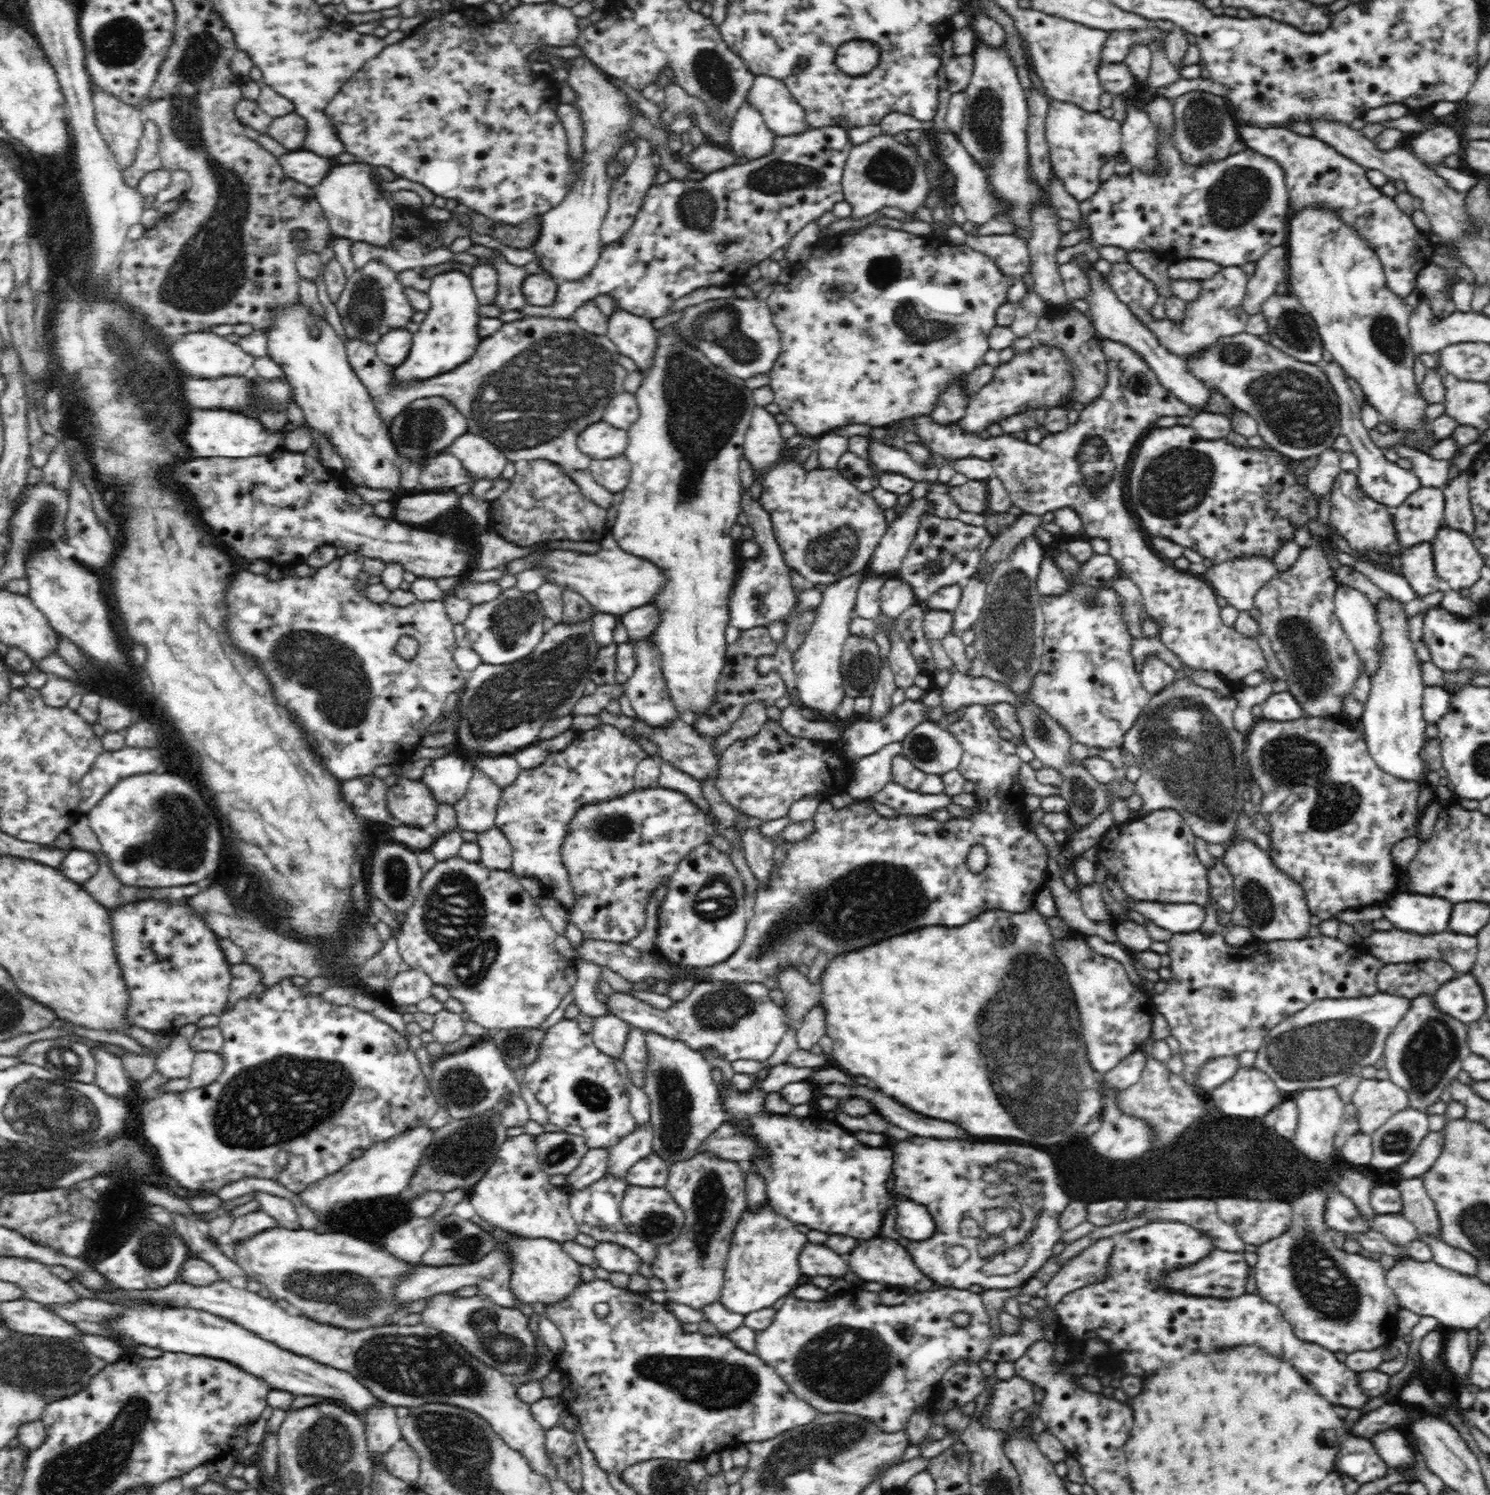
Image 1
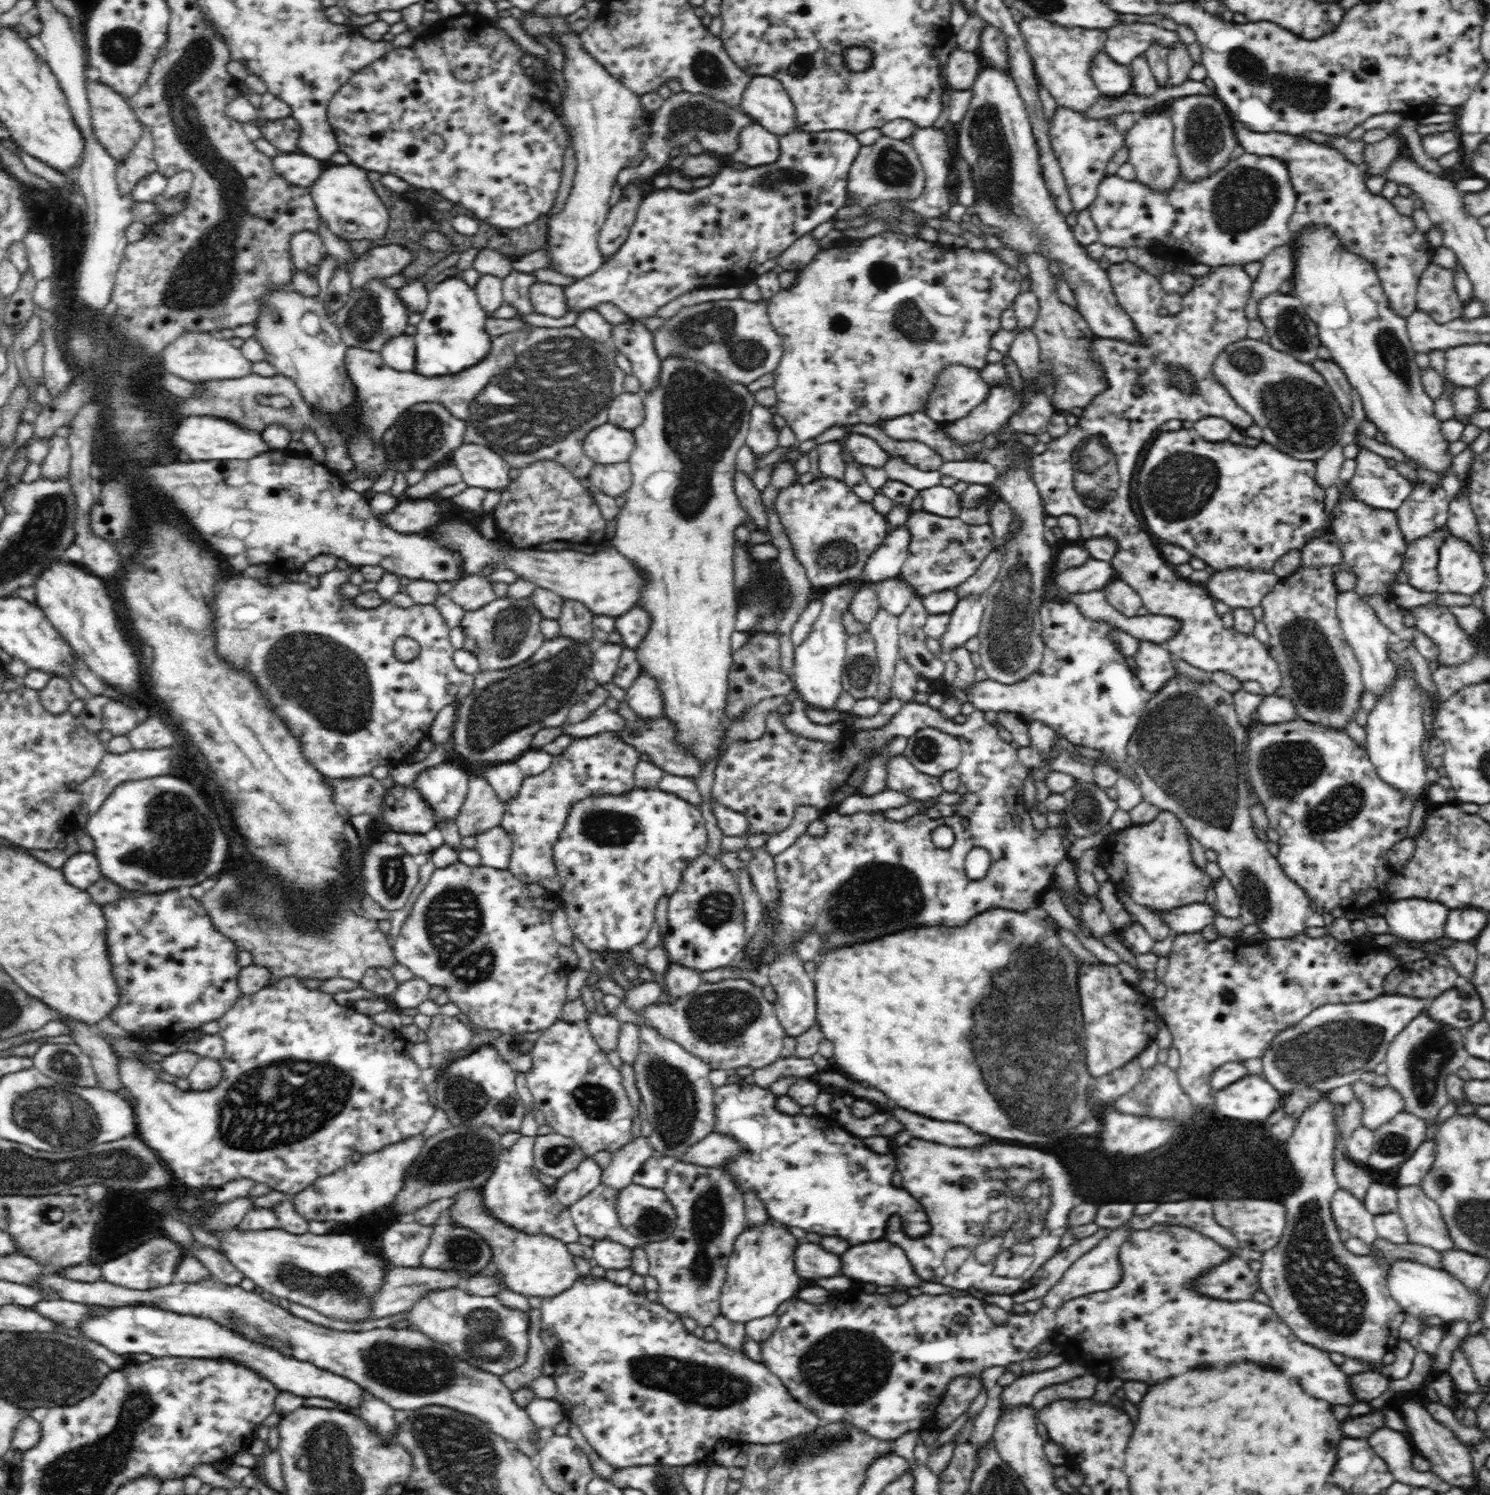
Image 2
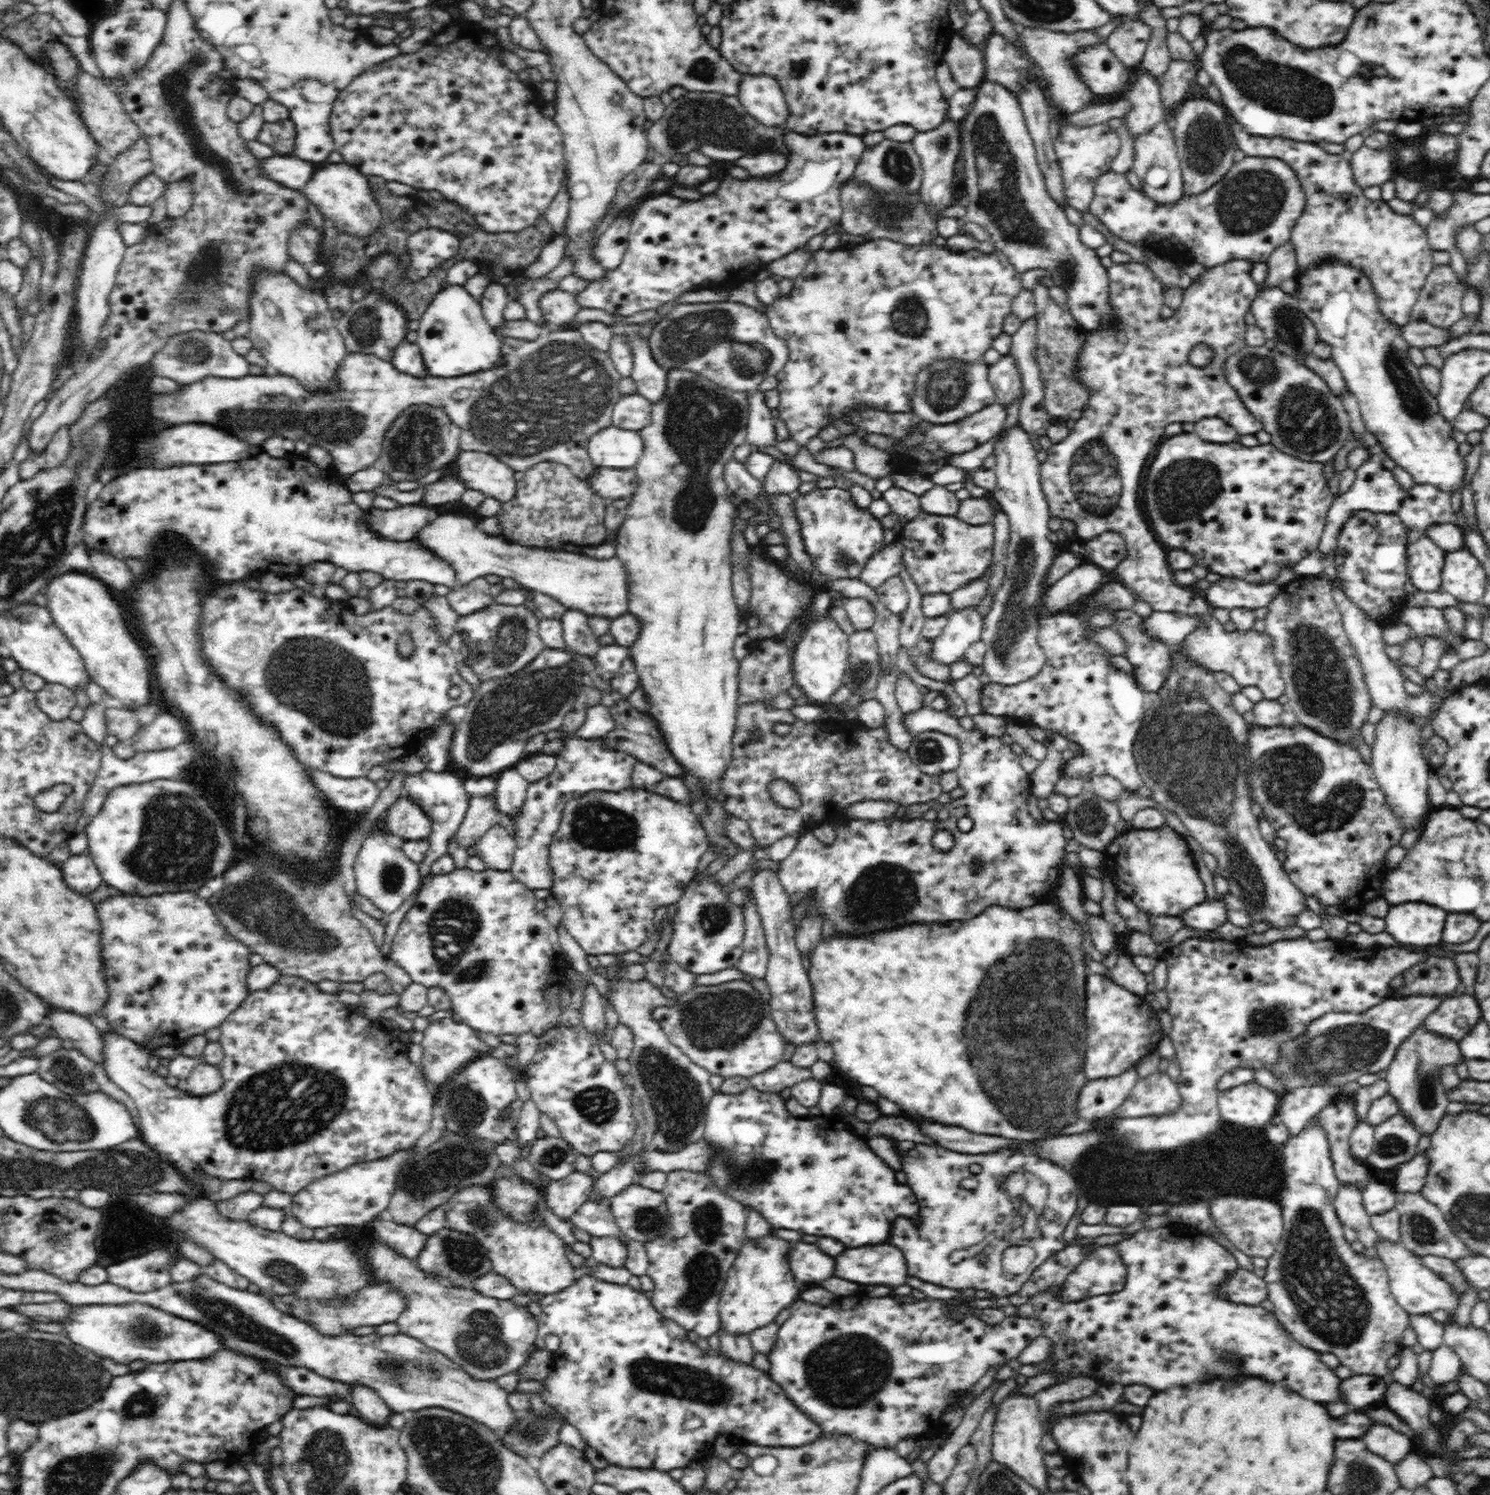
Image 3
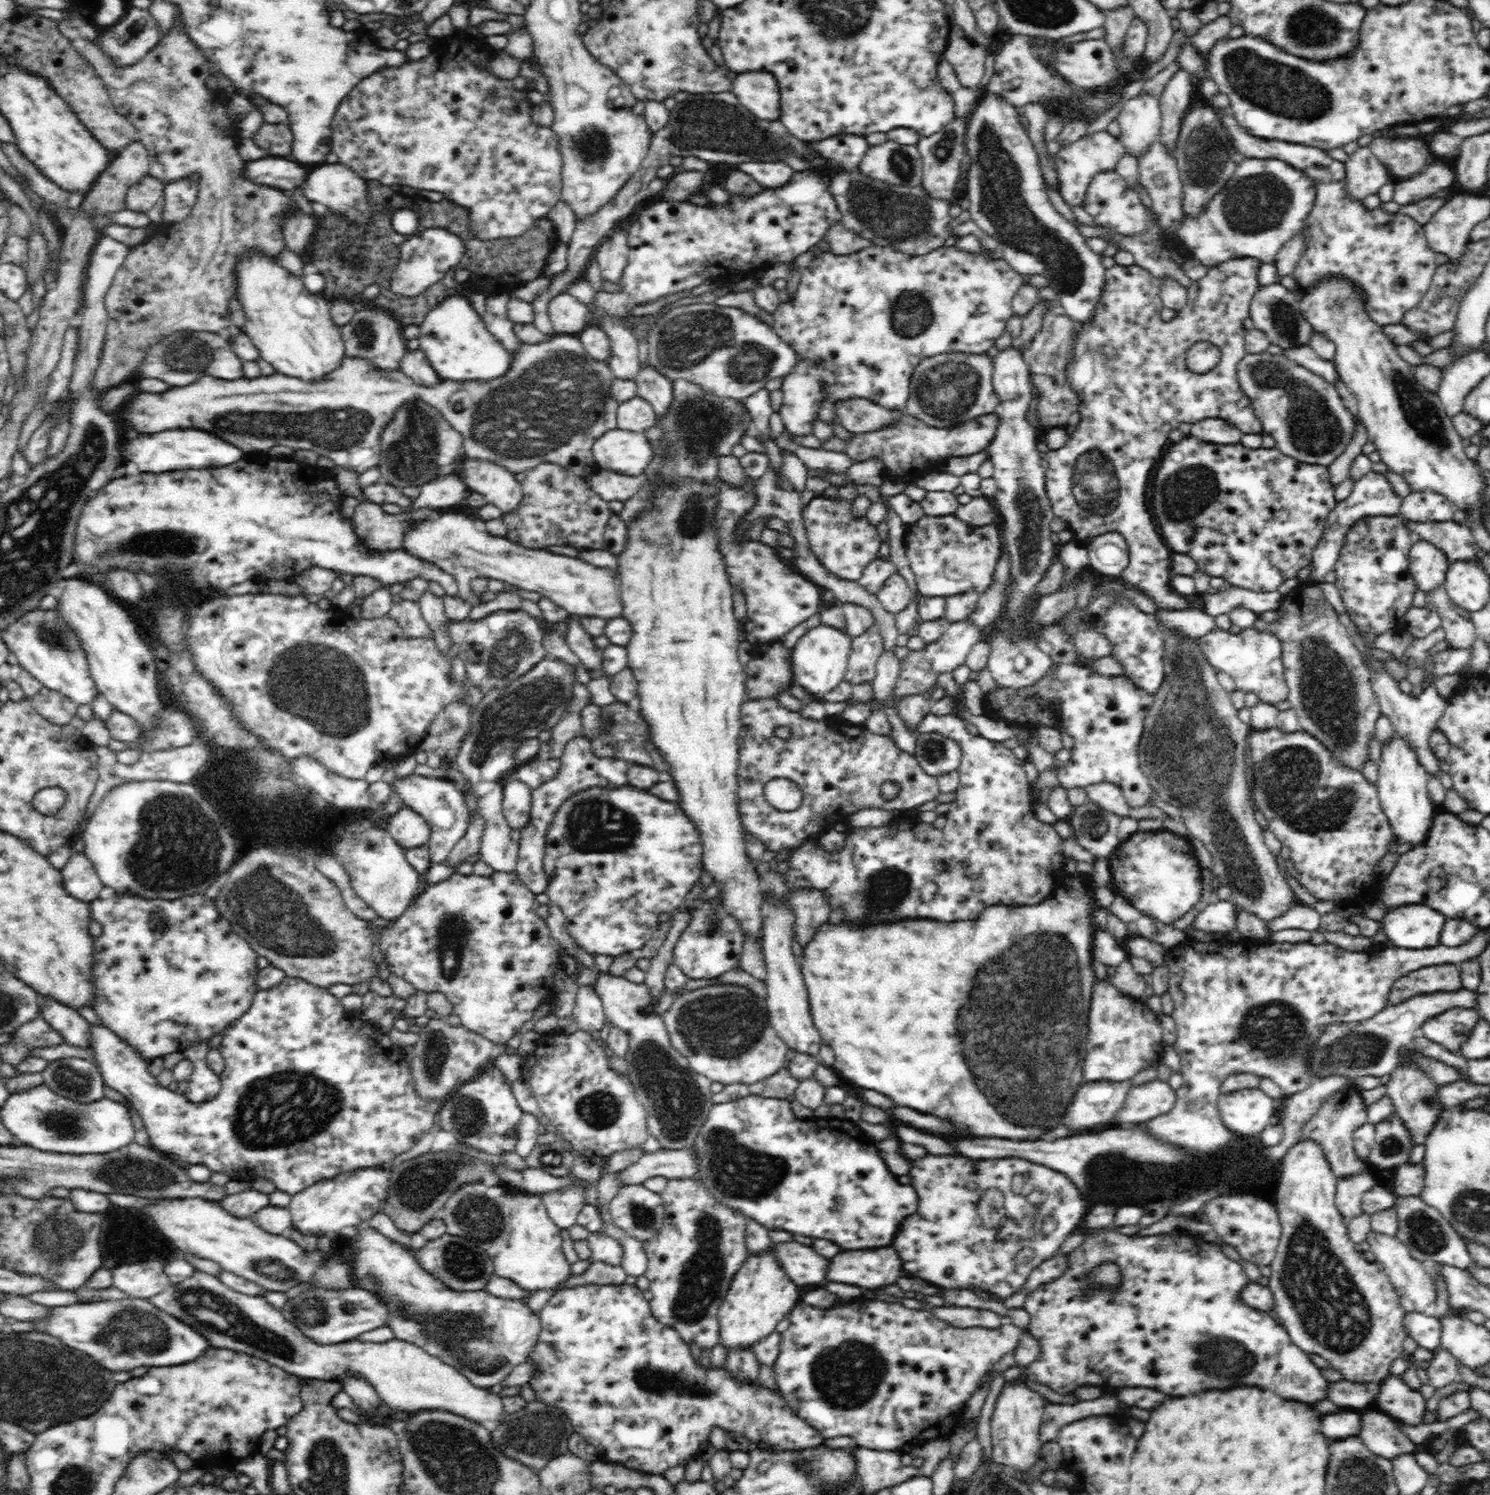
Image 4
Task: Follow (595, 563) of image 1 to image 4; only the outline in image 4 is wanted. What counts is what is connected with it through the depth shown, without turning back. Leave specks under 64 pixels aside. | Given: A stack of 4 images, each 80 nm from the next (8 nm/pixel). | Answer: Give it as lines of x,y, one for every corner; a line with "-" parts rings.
442,514
432,518
412,522
404,534
402,549
408,554
437,564
446,573
454,575
459,591
457,596
466,601
470,608
482,603
478,595
470,589
474,578
501,580
517,588
537,592
554,601
569,612
580,617
616,618
623,612
622,600
614,586
614,574
606,568
594,568
578,558
558,556
546,549
522,548
522,545
504,540
502,537
490,536
488,531
476,528
476,522
462,514

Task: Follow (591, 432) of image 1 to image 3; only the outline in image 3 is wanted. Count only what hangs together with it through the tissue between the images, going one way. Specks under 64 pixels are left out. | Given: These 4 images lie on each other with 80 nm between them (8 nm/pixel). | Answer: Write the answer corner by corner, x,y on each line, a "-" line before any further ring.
614,426
598,431
588,441
592,464
613,469
634,468
644,447
644,441
639,432
622,430

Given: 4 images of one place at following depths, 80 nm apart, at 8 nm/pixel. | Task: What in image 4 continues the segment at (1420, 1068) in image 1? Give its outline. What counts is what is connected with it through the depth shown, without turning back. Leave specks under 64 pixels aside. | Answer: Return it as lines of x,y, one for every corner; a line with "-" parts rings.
1400,1065
1391,1072
1390,1082
1386,1087
1386,1094
1394,1105
1394,1113
1400,1117
1404,1126
1408,1129
1412,1145
1424,1144
1427,1134
1434,1128
1437,1118
1445,1108
1436,1099
1438,1085
1432,1079
1426,1077
1420,1069
1412,1067
1412,1065

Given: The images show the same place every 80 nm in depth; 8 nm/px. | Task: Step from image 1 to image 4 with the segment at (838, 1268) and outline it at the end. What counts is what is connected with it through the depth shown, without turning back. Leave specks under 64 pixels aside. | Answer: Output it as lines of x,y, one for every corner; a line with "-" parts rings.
798,1242
780,1244
780,1262
784,1262
784,1270
788,1270
788,1276
796,1286
822,1282
828,1268
826,1258

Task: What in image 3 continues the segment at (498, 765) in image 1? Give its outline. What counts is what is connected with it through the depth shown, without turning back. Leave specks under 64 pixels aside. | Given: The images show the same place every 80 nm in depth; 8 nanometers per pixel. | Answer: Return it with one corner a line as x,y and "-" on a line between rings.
516,768
502,772
495,780
498,785
496,786
498,796
496,807
507,818
513,820
525,802
529,783
517,772

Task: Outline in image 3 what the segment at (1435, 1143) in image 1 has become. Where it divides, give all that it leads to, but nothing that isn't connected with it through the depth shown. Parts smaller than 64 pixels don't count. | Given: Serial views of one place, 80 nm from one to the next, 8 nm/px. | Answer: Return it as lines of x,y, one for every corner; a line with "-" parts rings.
1417,1155
1398,1166
1394,1190
1396,1193
1420,1193
1428,1172
1428,1157

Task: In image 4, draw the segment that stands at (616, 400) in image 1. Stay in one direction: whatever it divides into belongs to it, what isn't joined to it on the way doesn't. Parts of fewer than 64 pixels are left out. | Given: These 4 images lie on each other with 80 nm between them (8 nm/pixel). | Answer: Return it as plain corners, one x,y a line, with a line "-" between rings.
642,397
618,405
618,429
645,432
657,422
653,406

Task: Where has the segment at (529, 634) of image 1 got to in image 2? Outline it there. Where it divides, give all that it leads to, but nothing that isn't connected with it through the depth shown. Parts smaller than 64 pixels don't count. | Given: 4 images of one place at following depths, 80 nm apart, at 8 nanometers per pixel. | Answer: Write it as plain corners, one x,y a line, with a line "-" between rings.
498,597
478,610
466,611
459,626
466,638
476,642
474,655
478,658
478,672
512,668
525,659
532,658
545,641
540,632
543,616
530,597
516,600

